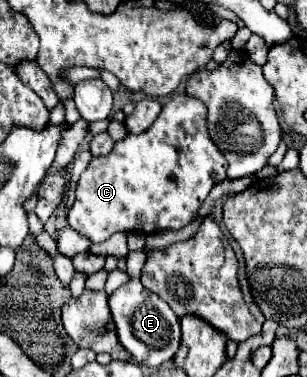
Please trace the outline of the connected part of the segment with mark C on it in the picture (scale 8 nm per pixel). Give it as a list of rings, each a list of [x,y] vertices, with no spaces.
[[[174,94],[172,100],[162,108],[156,122],[140,136],[128,134],[124,140],[116,142],[112,154],[92,158],[88,168],[80,174],[76,184],[76,200],[70,210],[70,226],[80,234],[88,236],[92,242],[104,242],[116,232],[144,232],[152,234],[156,230],[178,230],[190,224],[210,190],[226,178],[228,162],[216,144],[210,142],[206,130],[206,112],[200,100],[192,100],[186,94]]]

